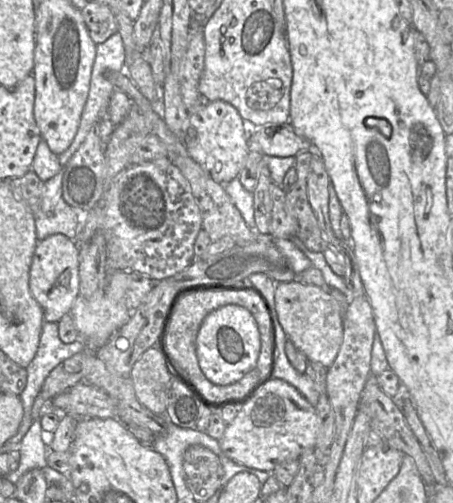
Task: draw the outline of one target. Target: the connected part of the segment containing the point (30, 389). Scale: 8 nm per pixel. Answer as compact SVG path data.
M44 322L36 355L26 366L27 383L19 394L24 412L31 411L32 424L47 411L43 407L41 389L49 373L61 362L82 352L85 342L81 339L64 343L58 335L58 324Z

